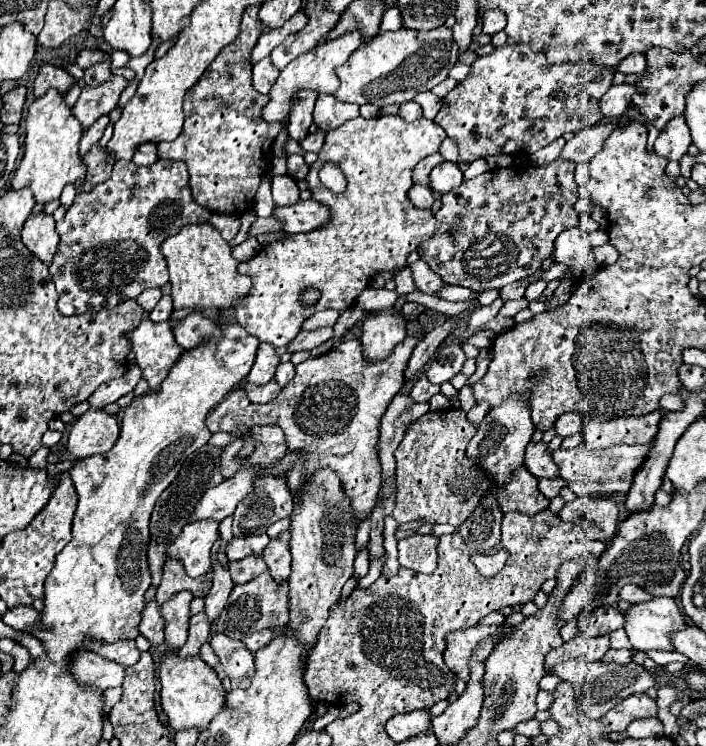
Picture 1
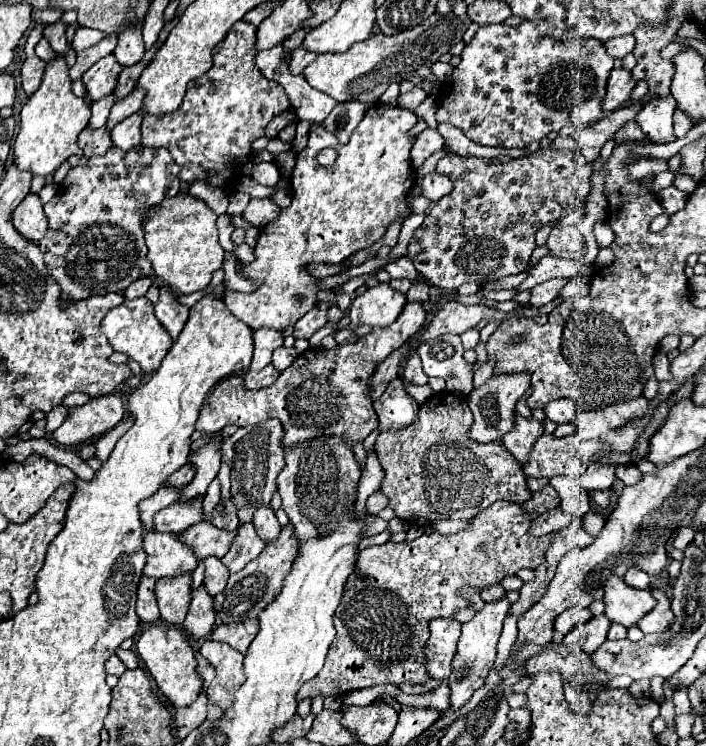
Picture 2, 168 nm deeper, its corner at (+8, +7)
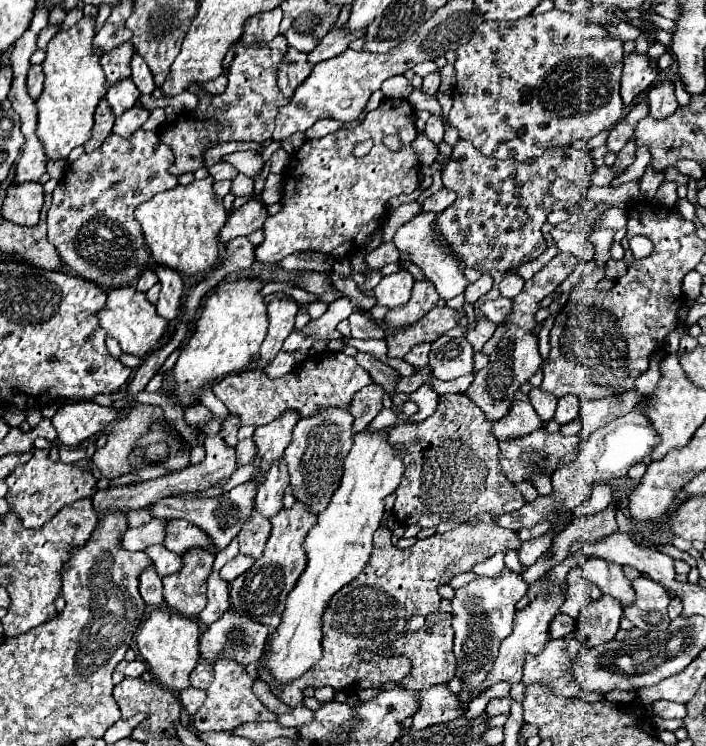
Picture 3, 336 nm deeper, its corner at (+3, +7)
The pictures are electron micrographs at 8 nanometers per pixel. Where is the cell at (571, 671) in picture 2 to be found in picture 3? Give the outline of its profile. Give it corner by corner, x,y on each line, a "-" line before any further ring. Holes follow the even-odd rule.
549,639
539,655
527,655
523,667
523,685
543,683
557,697
575,697
579,687
575,685
569,665
577,649
569,649
569,639

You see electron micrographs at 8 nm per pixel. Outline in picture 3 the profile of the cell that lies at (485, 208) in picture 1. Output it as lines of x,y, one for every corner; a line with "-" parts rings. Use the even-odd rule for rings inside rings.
459,139
443,169
443,187
453,189
457,199
437,215
435,227
443,243
465,263
465,267
483,273
493,267
505,271
511,265
537,259
547,249
541,225
551,211
567,211
583,199
591,187
593,169
593,159
575,147
547,149
547,153
533,163
519,163
513,159
499,161
483,157
471,141

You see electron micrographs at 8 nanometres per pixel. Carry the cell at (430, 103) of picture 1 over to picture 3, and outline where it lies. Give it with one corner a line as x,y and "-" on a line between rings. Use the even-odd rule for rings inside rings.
419,132
413,141
413,148
419,157
420,165
430,167
437,156
437,146
435,147
432,141

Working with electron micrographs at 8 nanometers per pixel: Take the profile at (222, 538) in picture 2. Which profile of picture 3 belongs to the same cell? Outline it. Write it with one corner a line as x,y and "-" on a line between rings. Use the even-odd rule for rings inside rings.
167,519
165,521
163,545
177,555
181,555
183,551
189,551
193,547
213,551
211,541
207,541
207,535
199,527
191,525
189,521
183,521
183,519

